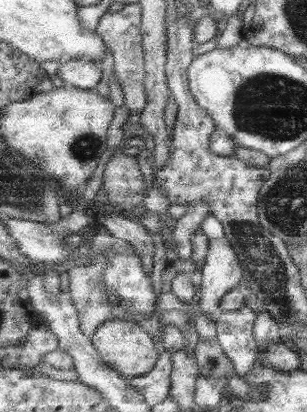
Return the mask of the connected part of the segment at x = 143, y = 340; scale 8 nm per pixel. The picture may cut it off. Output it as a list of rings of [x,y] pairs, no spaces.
[[[112,318],[102,323],[91,339],[102,360],[127,379],[149,373],[157,364],[161,351],[157,349],[156,340],[147,327],[129,319]]]

